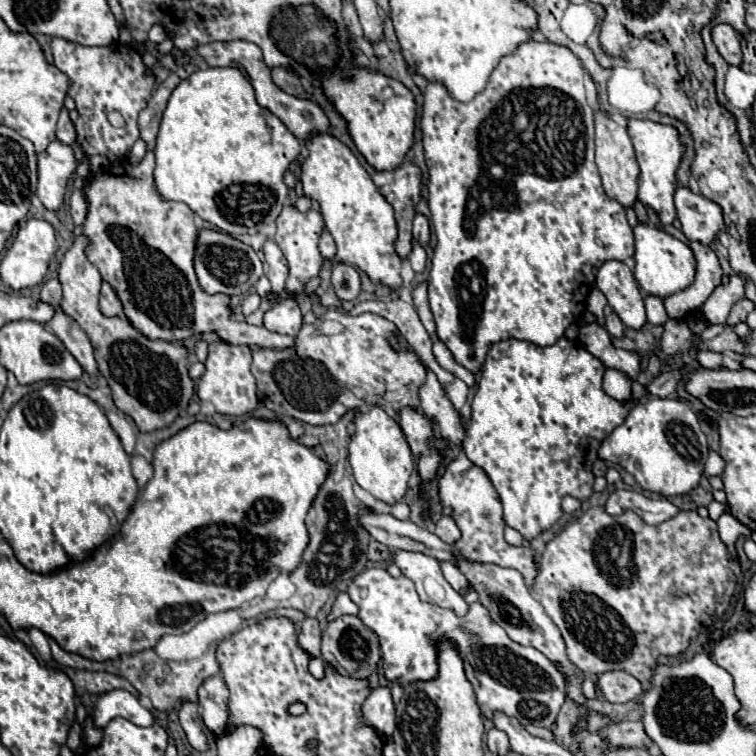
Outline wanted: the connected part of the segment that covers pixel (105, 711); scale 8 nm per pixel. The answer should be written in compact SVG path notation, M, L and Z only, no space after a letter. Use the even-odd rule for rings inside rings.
M112 690L98 696L92 708L92 724L96 728L104 728L112 718L130 720L136 726L152 726L152 712L146 710L136 696L126 690Z

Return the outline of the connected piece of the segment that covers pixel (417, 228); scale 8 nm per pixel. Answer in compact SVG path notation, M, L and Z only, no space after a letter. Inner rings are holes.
M416 214L414 226L412 226L412 234L422 246L428 244L428 240L430 240L430 224L428 224L428 218L424 214Z

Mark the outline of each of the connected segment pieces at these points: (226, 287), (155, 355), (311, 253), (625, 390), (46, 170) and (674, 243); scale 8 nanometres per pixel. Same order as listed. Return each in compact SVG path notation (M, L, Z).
M198 230L196 236L196 252L194 252L194 272L200 288L206 294L226 294L226 296L242 296L250 292L250 288L262 276L262 262L256 252L232 238L230 234L218 230Z
M76 236L70 250L64 254L58 276L64 290L64 300L60 308L72 316L88 334L100 376L106 378L112 400L128 414L140 432L154 432L168 428L174 420L188 408L194 396L194 380L188 376L188 348L180 342L150 340L140 330L136 330L124 316L104 316L98 308L102 276L86 258L86 246L90 240L86 236Z
M286 208L278 218L276 218L276 234L274 240L276 244L282 248L286 260L288 260L288 280L286 280L286 290L288 292L296 292L300 290L306 280L310 280L312 276L320 274L320 266L322 266L322 256L318 250L318 240L322 236L322 216L318 214L318 210L308 210L306 214L298 212L296 208Z
M606 370L604 374L604 390L608 396L616 398L616 400L628 400L630 398L630 378L626 378L624 374L618 374L618 370Z
M60 140L38 154L38 198L48 210L58 210L64 204L68 180L76 170L76 156L72 146Z
M638 222L634 226L634 278L642 290L642 294L648 296L656 296L656 298L668 298L676 292L682 292L684 288L688 288L694 282L694 254L692 250L680 242L678 238L670 236L664 230L658 230L650 224Z

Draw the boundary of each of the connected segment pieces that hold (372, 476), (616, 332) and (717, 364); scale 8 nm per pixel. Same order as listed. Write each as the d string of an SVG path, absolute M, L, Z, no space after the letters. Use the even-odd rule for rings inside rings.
M372 406L368 412L358 410L354 416L354 426L356 430L348 442L348 462L352 466L354 480L376 500L382 500L386 504L400 502L408 488L406 482L412 472L412 452L404 438L404 432L380 406Z
M608 310L604 318L606 318L606 330L608 330L608 334L612 338L622 338L624 336L624 324L620 322L620 318L612 310Z
M700 350L698 352L698 362L702 368L708 368L708 370L742 370L742 364L732 360L730 356L726 354L716 354L716 352L708 352L708 350Z

